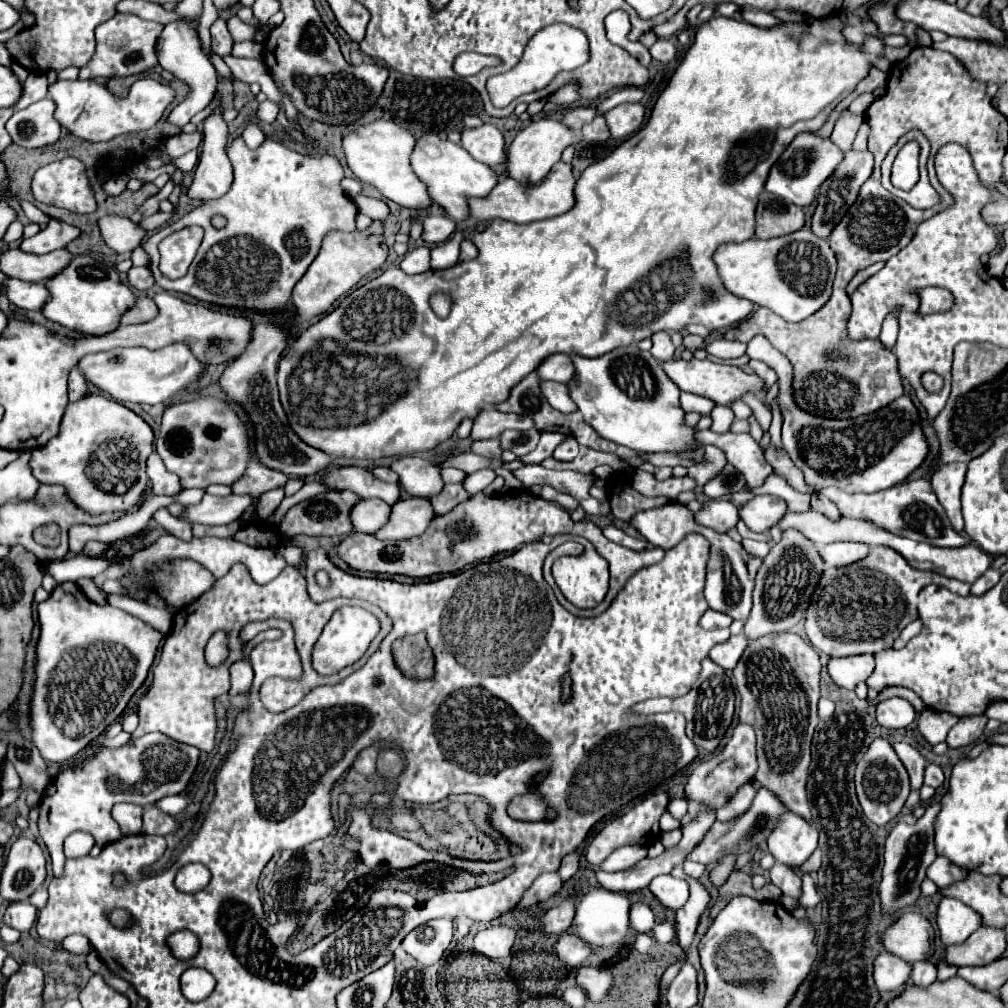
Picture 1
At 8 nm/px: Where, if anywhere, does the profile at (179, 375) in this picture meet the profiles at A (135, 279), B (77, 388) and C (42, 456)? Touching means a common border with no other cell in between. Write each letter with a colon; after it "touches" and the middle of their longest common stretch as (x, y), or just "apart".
A: apart
B: touches (83, 375)
C: touches (110, 397)

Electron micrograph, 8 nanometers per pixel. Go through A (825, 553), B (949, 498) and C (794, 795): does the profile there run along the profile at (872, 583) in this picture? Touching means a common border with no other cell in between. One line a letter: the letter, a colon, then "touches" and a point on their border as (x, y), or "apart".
A: touches (850, 563)
B: apart
C: touches (813, 646)

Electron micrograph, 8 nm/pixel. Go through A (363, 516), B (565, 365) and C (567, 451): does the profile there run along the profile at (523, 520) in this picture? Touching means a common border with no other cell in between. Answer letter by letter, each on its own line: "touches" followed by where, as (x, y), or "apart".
A: touches (364, 532)
B: apart
C: apart

